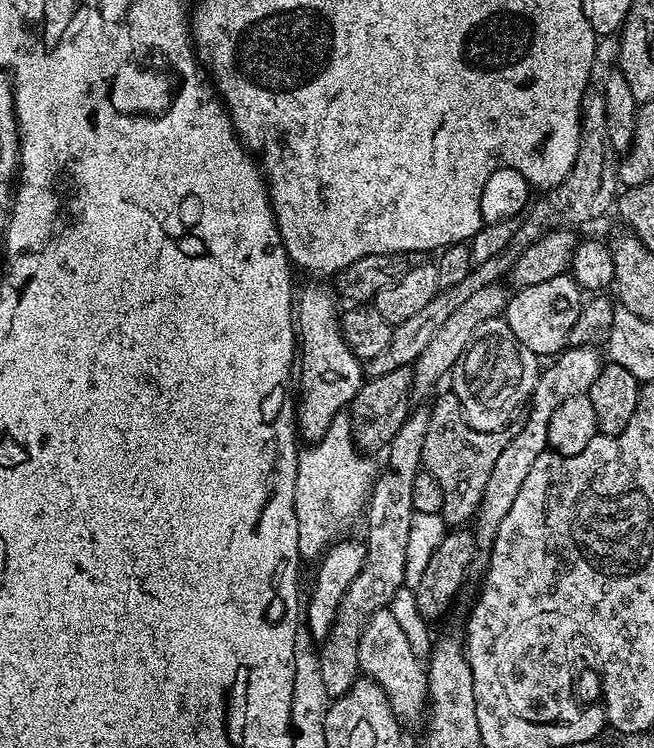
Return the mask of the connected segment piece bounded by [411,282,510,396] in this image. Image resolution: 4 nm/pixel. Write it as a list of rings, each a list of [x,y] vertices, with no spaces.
[[[497,282],[487,285],[482,290],[475,291],[462,306],[454,310],[450,318],[442,323],[442,326],[438,326],[430,344],[422,350],[415,363],[411,365],[412,392],[415,395],[426,395],[435,386],[436,380],[442,379],[443,376],[445,379],[474,338],[474,330],[478,330],[478,326],[482,326],[482,322],[499,317],[507,309],[510,292],[509,289],[504,289],[502,285],[503,283]]]

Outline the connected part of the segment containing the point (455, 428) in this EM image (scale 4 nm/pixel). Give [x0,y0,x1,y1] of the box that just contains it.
[422,390,508,526]

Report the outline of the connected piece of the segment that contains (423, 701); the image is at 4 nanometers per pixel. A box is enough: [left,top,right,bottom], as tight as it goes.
[358,607,428,725]

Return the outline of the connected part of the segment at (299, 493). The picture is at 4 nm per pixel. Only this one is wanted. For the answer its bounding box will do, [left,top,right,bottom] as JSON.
[294,414,378,561]

